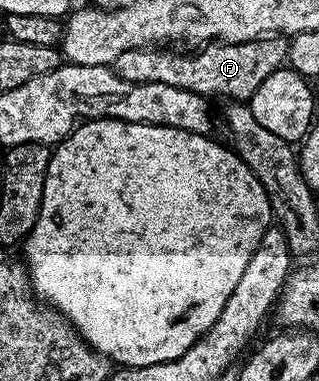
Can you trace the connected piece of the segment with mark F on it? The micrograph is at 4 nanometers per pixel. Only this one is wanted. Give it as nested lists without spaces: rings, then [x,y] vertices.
[[[268,37],[246,43],[211,42],[194,50],[197,51],[194,55],[169,50],[160,46],[130,49],[115,58],[113,71],[123,77],[123,81],[175,85],[175,89],[187,89],[196,95],[222,95],[225,101],[247,101],[271,73],[281,70],[289,45],[284,38]]]

